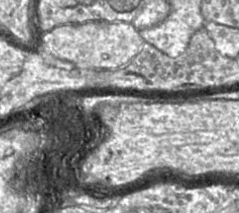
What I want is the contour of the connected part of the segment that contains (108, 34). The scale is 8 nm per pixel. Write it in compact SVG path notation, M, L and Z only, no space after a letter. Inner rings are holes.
M89 21L64 24L44 32L40 52L71 62L79 68L119 69L128 64L145 43L139 30L128 22Z

